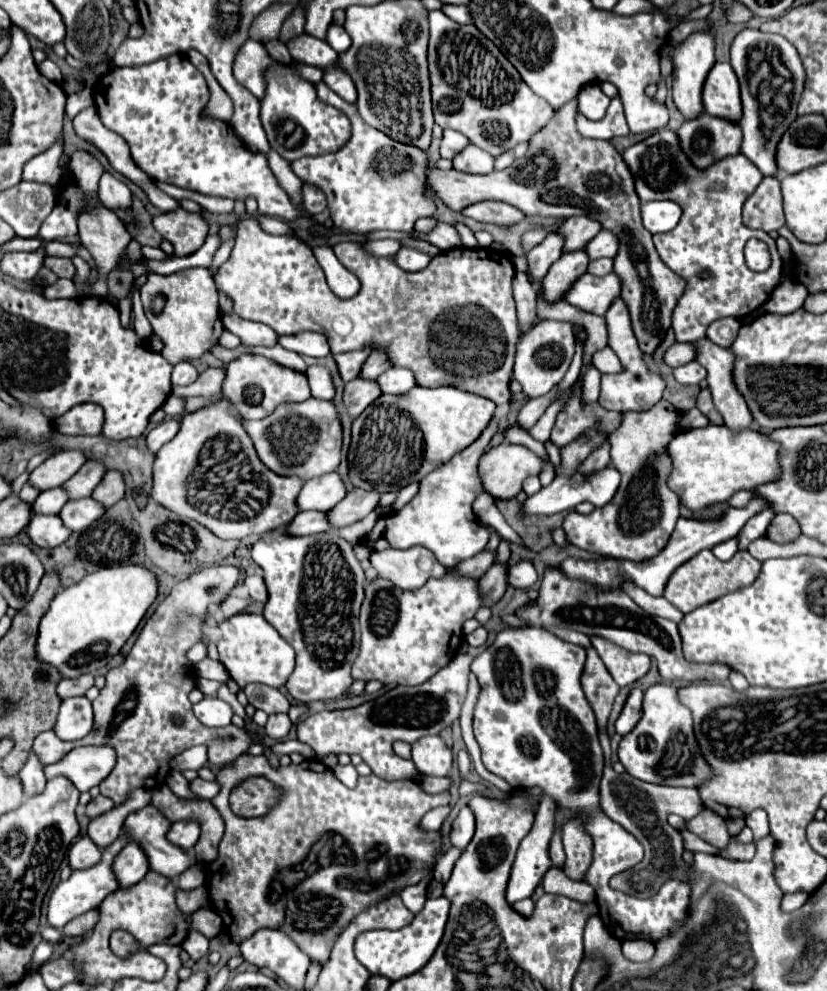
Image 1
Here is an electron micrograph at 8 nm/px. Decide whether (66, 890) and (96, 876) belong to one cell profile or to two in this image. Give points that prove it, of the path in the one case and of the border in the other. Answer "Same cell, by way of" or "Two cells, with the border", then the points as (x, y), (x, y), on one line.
Same cell, by way of (81, 881)

